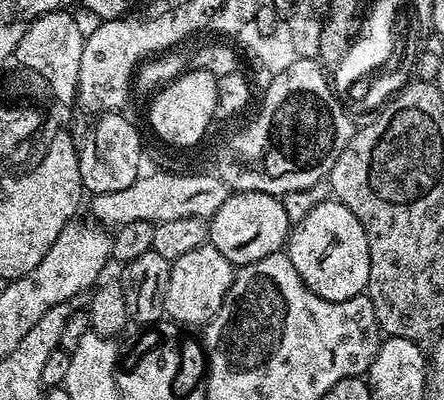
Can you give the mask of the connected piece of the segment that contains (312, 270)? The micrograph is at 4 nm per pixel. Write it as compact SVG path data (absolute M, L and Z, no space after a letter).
M337 200L316 204L316 208L312 208L312 212L291 229L288 253L306 287L324 300L348 300L363 293L370 279L368 236L360 220Z

